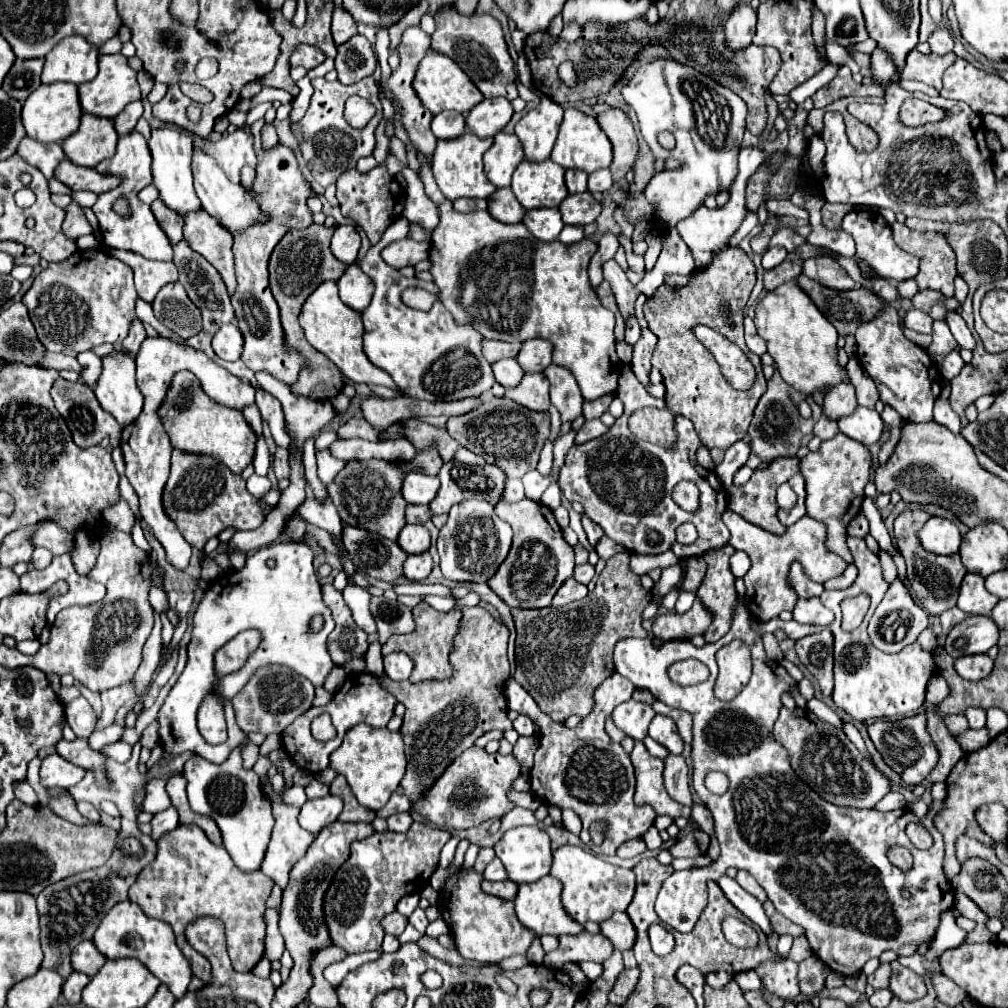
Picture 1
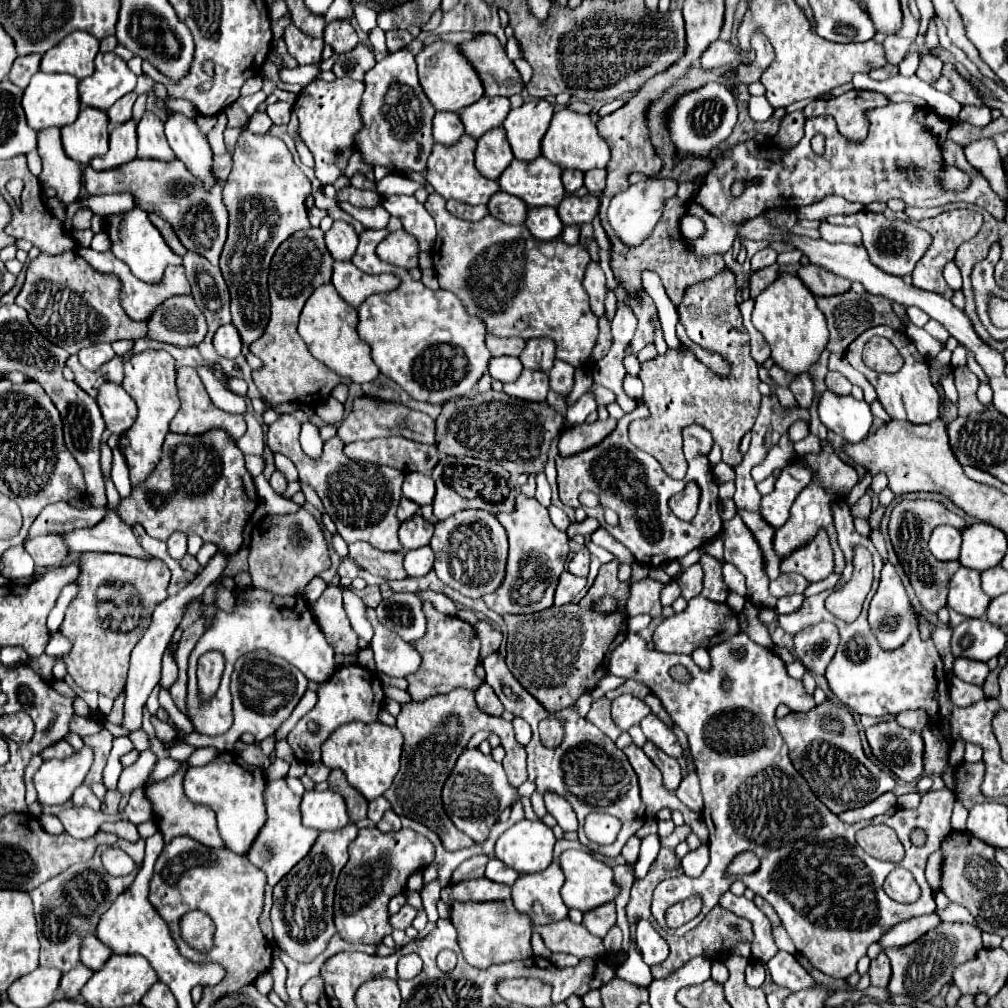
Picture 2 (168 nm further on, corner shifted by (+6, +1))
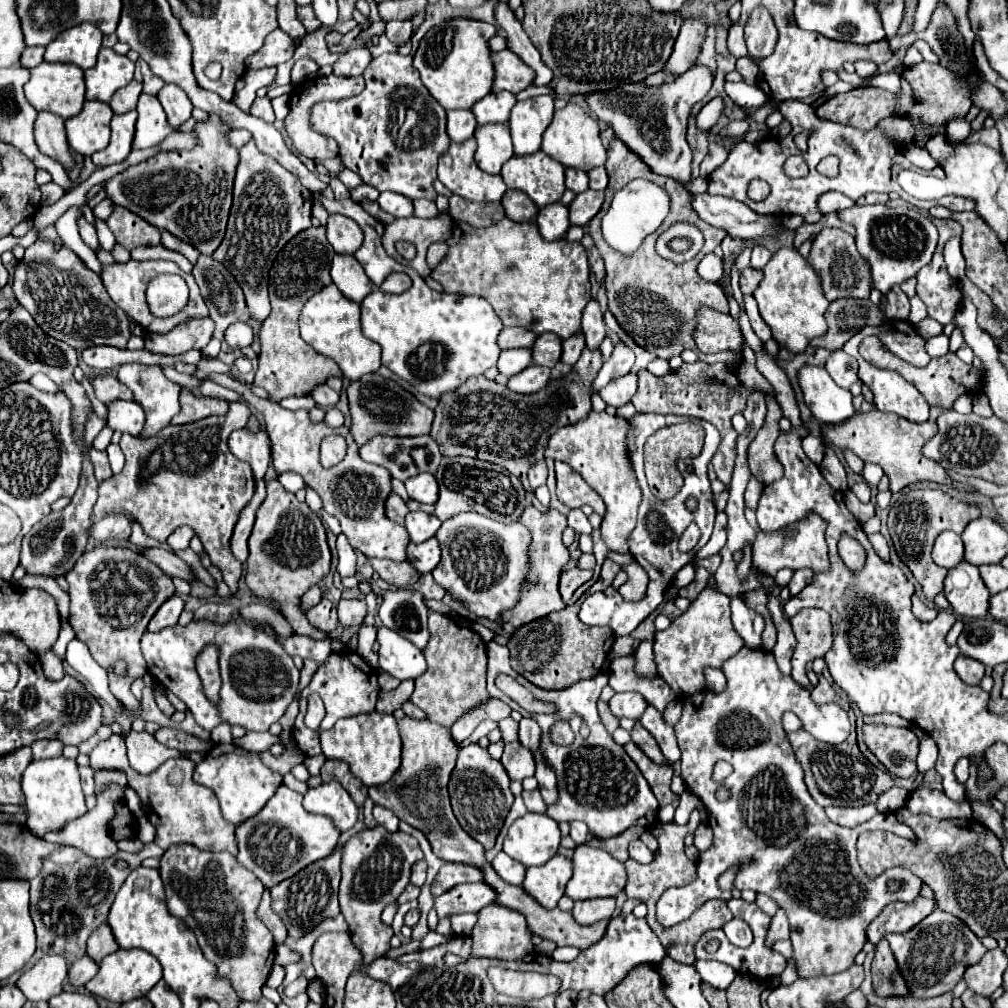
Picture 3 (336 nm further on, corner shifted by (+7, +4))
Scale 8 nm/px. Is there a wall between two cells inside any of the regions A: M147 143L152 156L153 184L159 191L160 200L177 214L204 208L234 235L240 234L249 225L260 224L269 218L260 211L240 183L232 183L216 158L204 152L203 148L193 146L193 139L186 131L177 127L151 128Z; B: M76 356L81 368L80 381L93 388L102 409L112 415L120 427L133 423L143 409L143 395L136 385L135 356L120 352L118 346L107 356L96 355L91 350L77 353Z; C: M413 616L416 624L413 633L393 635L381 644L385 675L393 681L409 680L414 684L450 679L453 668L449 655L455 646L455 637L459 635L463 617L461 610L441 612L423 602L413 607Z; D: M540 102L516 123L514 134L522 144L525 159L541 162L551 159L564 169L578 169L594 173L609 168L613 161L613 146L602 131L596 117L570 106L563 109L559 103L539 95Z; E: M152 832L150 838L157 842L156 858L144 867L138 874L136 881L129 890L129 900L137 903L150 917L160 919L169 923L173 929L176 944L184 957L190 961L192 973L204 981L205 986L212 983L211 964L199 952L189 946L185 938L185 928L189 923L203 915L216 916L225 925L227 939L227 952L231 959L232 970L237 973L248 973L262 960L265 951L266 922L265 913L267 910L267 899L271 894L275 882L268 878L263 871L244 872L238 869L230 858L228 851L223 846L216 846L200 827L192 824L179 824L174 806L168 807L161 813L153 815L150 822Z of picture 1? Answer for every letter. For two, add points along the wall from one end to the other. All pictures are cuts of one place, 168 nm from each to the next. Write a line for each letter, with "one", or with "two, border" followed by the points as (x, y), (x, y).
A: two, border (193, 146), (190, 164), (192, 185), (201, 207)
B: two, border (103, 356), (101, 372), (92, 387)
C: two, border (384, 656), (393, 651), (405, 652), (413, 663), (409, 679)
D: two, border (565, 109), (562, 113), (562, 120), (558, 127), (549, 158)
E: two, border (178, 823), (173, 830), (167, 832), (158, 842)

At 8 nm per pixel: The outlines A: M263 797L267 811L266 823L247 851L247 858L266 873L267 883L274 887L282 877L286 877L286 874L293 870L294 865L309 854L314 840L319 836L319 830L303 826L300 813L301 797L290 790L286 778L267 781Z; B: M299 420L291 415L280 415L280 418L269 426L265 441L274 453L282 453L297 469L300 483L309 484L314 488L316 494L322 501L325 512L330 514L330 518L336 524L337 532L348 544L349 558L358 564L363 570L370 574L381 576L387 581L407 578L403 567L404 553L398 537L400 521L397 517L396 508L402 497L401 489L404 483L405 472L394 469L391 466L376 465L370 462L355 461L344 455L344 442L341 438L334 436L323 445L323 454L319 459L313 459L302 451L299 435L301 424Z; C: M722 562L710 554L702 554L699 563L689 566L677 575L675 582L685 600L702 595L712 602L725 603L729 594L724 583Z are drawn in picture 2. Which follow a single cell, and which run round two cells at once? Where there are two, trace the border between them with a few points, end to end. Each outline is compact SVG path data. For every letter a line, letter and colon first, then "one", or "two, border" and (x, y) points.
A: one
B: two, border (348, 544), (356, 540), (364, 540), (385, 551), (401, 551)
C: two, border (699, 562), (702, 569), (701, 594)

